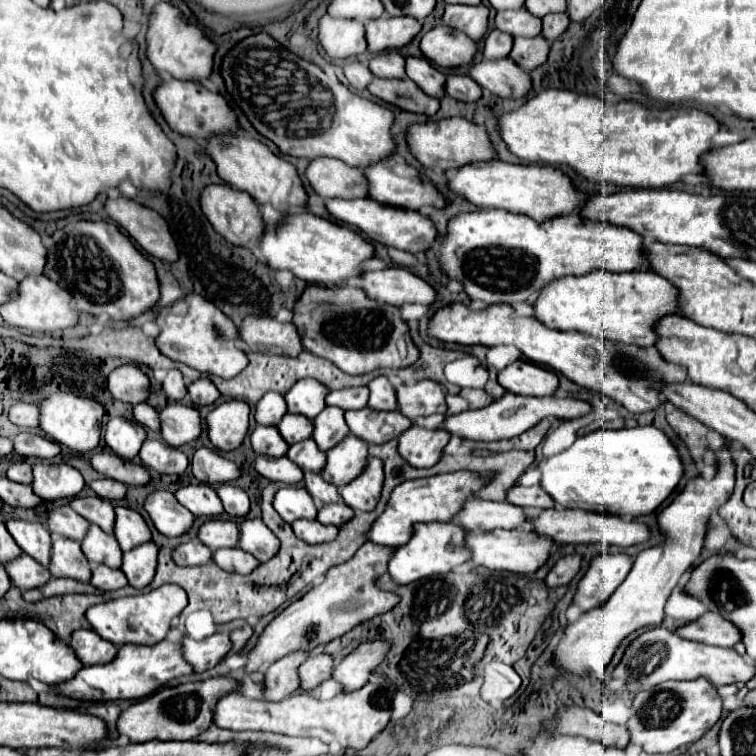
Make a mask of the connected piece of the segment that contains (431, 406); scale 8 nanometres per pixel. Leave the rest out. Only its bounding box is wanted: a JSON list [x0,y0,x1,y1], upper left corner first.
[397,380,447,418]

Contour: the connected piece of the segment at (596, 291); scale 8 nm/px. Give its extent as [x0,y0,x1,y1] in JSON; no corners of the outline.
[533,270,679,346]

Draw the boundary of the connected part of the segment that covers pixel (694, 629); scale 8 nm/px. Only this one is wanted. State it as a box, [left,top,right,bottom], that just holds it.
[677,612,741,648]

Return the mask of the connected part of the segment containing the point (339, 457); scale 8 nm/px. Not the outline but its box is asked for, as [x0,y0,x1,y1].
[321,434,369,488]

